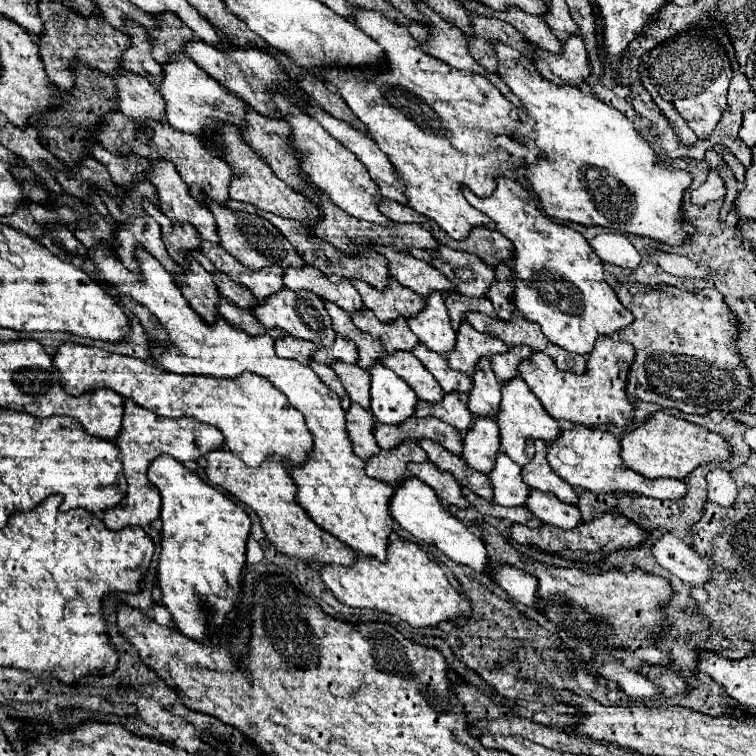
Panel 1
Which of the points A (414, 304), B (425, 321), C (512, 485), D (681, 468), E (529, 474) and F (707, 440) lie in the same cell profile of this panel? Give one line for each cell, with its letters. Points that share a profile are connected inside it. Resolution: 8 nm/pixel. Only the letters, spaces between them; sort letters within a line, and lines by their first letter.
A
B
C
D F
E

